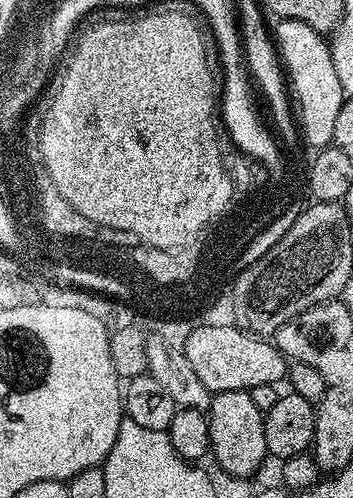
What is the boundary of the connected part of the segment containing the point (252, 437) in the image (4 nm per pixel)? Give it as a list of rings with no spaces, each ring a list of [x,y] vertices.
[[[247,389],[222,391],[212,394],[212,402],[206,410],[210,427],[210,453],[232,477],[248,477],[268,457],[264,414],[254,404]]]

